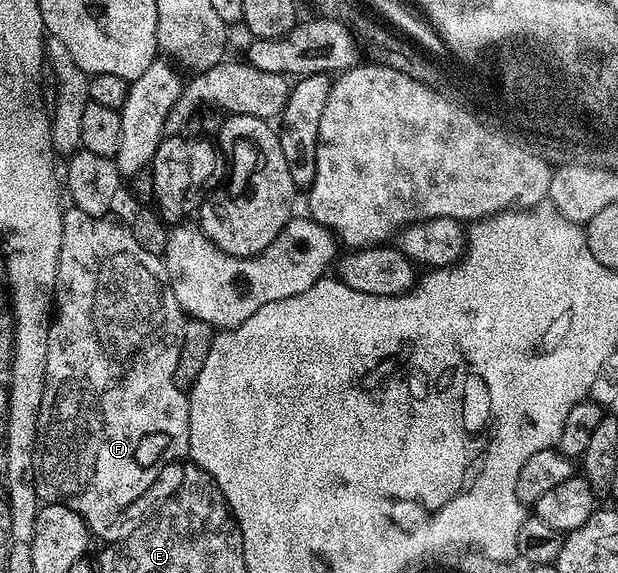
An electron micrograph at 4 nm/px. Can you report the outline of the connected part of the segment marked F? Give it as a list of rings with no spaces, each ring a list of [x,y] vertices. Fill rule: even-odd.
[[[74,206],[69,207],[64,212],[64,221],[62,222],[62,246],[60,247],[60,257],[58,258],[58,274],[56,275],[56,295],[54,297],[54,319],[48,330],[48,349],[46,350],[46,374],[44,375],[44,393],[40,403],[40,416],[36,420],[36,447],[34,449],[34,487],[36,490],[37,501],[44,504],[63,504],[67,503],[70,510],[74,510],[78,515],[84,517],[88,524],[89,533],[93,537],[104,536],[112,528],[112,523],[119,518],[120,512],[124,512],[131,506],[135,500],[140,500],[156,484],[156,479],[160,476],[160,471],[167,466],[171,460],[183,461],[188,456],[188,398],[187,395],[174,382],[174,366],[178,366],[178,350],[184,341],[184,326],[186,323],[186,314],[180,309],[180,303],[174,298],[172,286],[168,283],[168,273],[164,270],[163,259],[157,253],[150,250],[142,250],[138,242],[134,242],[131,231],[120,224],[115,224],[112,218],[102,216],[91,216]]]

